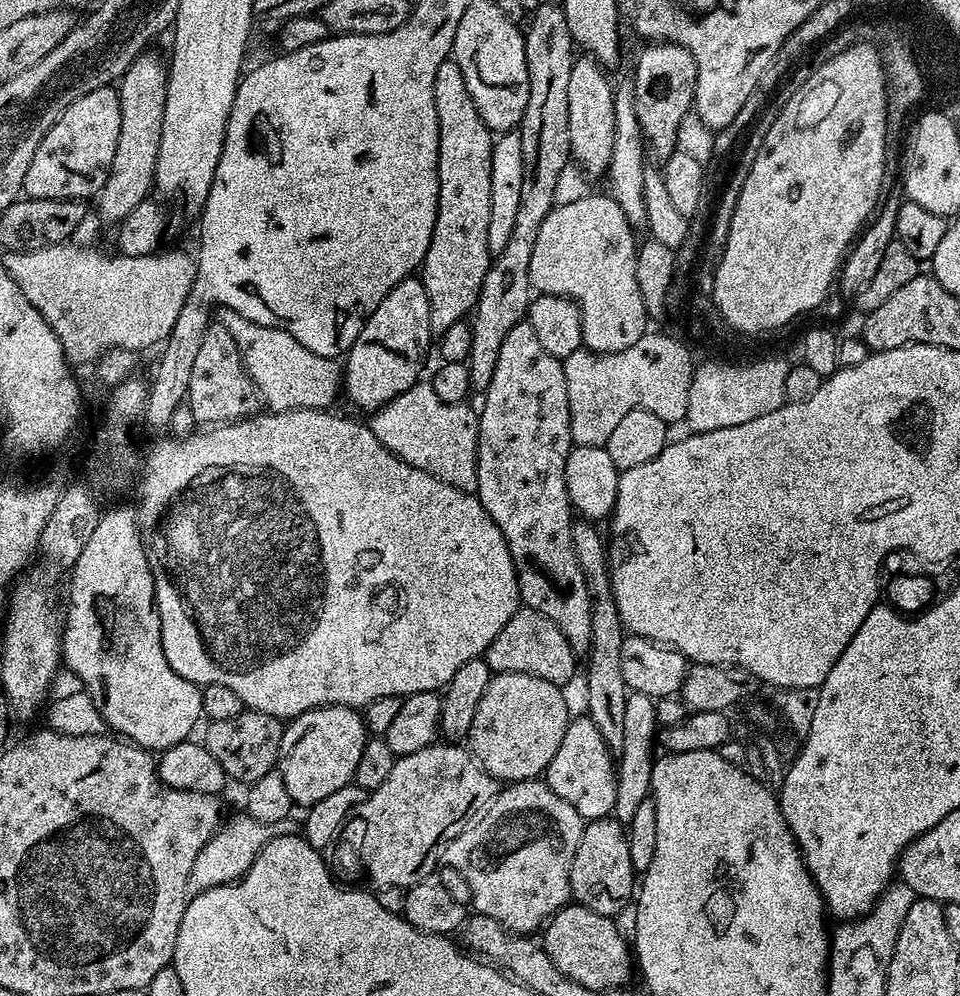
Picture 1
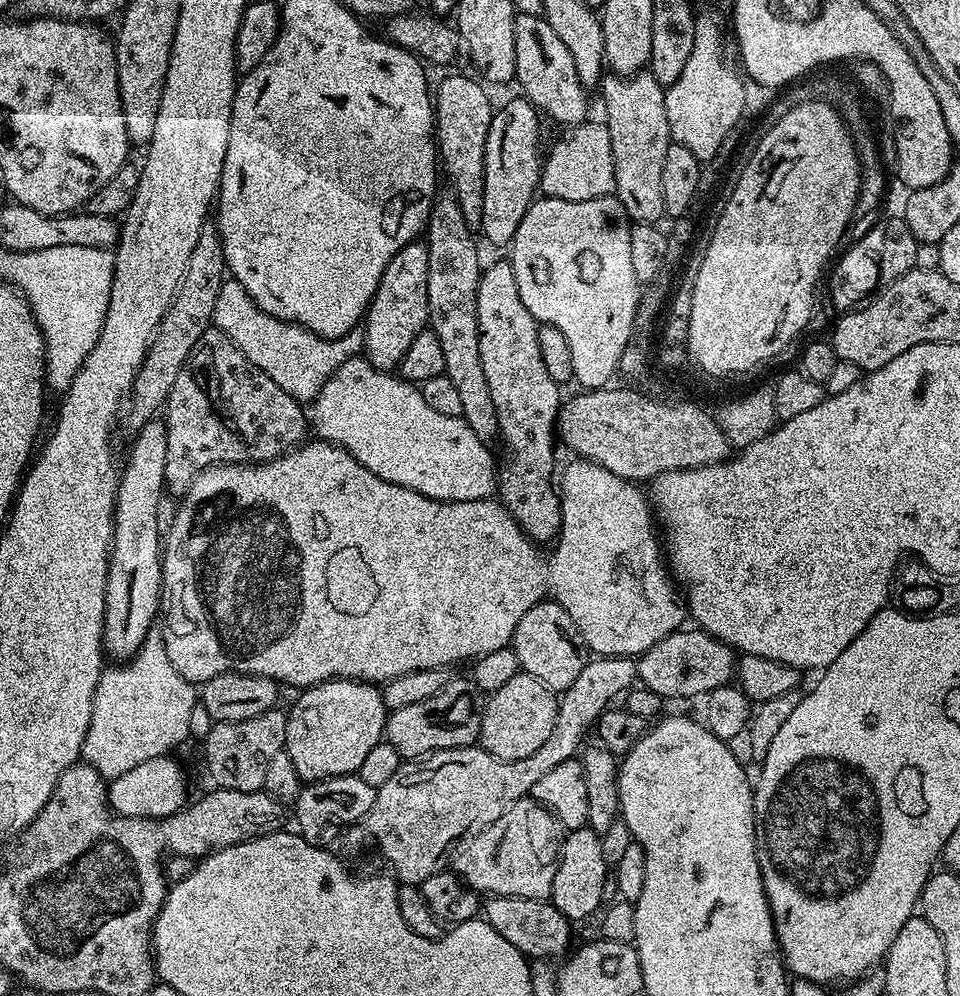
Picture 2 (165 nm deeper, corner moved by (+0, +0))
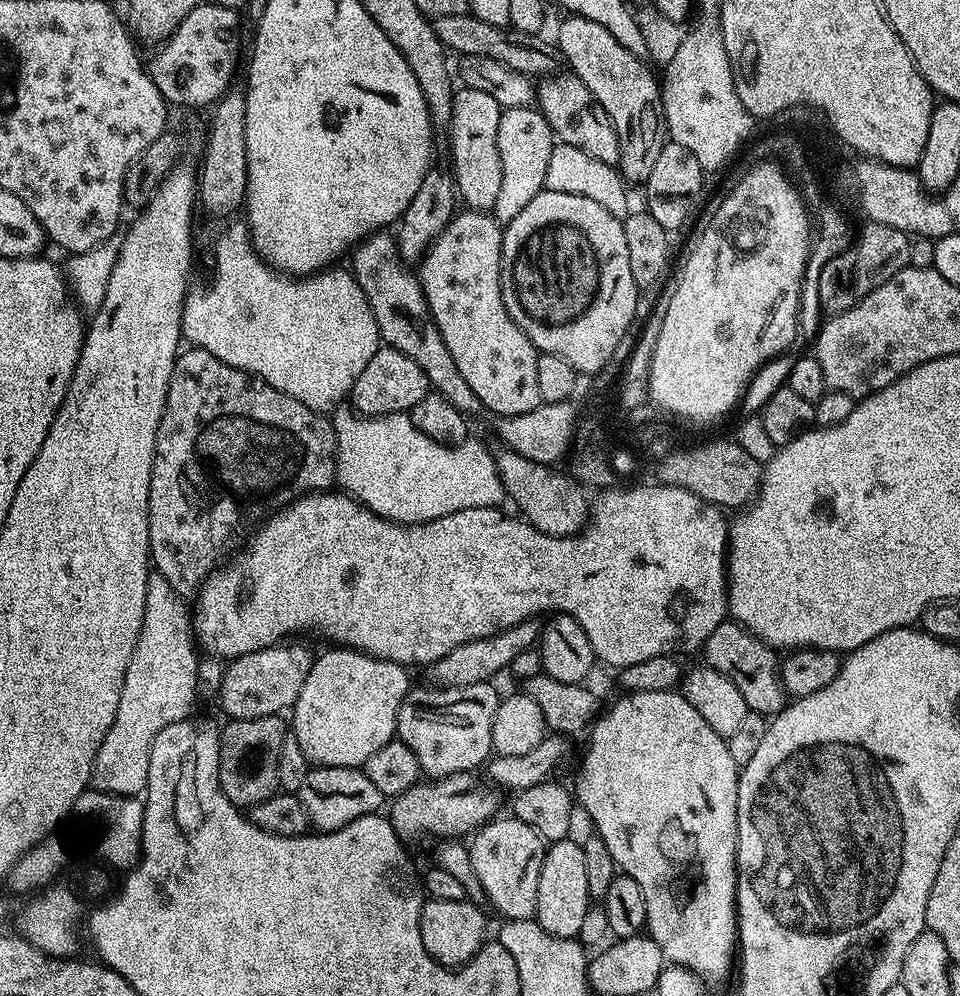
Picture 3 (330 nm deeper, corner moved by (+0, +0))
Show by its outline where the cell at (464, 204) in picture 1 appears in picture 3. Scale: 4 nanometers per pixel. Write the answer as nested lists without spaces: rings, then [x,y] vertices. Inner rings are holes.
[[[463,86],[452,93],[452,164],[450,171],[456,177],[456,190],[465,209],[491,213],[502,186],[502,158],[498,158],[498,118],[501,106],[485,94]]]

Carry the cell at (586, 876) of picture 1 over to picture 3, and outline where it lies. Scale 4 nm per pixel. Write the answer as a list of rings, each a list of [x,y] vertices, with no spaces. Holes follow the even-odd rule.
[[[554,840],[547,845],[542,862],[542,874],[538,874],[538,898],[536,899],[536,914],[534,919],[540,923],[546,934],[554,934],[558,938],[579,937],[582,918],[590,907],[588,887],[586,886],[586,858],[582,850],[573,840]]]

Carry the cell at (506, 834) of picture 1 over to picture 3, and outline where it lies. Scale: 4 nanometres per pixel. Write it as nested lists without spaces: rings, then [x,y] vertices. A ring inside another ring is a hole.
[[[515,818],[500,819],[489,820],[471,837],[474,874],[484,887],[487,903],[492,903],[504,920],[531,920],[536,914],[538,874],[542,874],[546,841],[533,828],[526,826],[526,822]]]

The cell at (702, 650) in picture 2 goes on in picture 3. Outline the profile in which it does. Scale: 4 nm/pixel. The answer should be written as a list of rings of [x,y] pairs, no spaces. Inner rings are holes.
[[[725,618],[720,623],[718,630],[714,630],[714,634],[710,634],[710,638],[704,641],[702,656],[705,656],[703,659],[708,666],[733,680],[734,685],[738,686],[739,693],[745,698],[749,710],[760,712],[766,718],[771,718],[786,707],[786,693],[780,687],[780,660],[777,649],[764,640],[759,640],[752,631],[736,623],[735,620]]]

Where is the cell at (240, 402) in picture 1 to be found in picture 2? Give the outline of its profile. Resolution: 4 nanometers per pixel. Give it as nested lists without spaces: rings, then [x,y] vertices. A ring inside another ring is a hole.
[[[215,326],[209,328],[174,378],[162,416],[166,426],[167,491],[176,498],[183,497],[193,478],[214,464],[263,462],[291,452],[310,428],[306,412],[300,408],[301,401],[258,370],[224,332]]]

